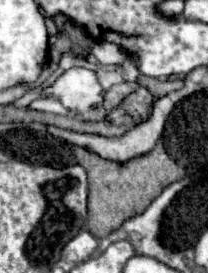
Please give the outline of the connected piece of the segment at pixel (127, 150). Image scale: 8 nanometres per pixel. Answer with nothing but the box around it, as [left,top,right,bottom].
[50,90,184,162]

